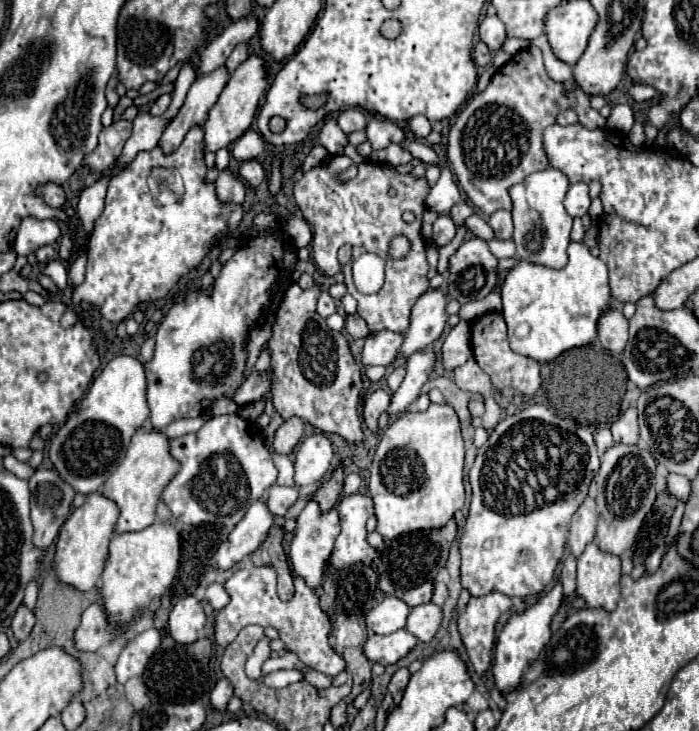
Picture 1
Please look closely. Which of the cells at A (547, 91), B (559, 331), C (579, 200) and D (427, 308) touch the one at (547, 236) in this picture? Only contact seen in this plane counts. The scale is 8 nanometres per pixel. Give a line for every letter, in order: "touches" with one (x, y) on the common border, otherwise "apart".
A: touches (519, 182)
B: touches (547, 265)
C: touches (563, 202)
D: apart

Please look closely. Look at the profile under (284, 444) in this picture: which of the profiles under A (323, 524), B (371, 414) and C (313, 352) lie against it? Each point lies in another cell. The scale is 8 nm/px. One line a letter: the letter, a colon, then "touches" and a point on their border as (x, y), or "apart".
A: apart
B: apart
C: touches (297, 417)

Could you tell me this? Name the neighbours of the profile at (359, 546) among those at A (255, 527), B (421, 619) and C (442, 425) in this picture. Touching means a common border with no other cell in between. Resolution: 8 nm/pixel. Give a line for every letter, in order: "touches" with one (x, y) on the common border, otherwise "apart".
A: apart
B: apart
C: touches (372, 501)

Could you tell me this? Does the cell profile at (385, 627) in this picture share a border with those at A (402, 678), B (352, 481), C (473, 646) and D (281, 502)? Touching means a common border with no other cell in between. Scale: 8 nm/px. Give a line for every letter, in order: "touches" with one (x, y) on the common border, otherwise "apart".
A: apart
B: apart
C: apart
D: apart

